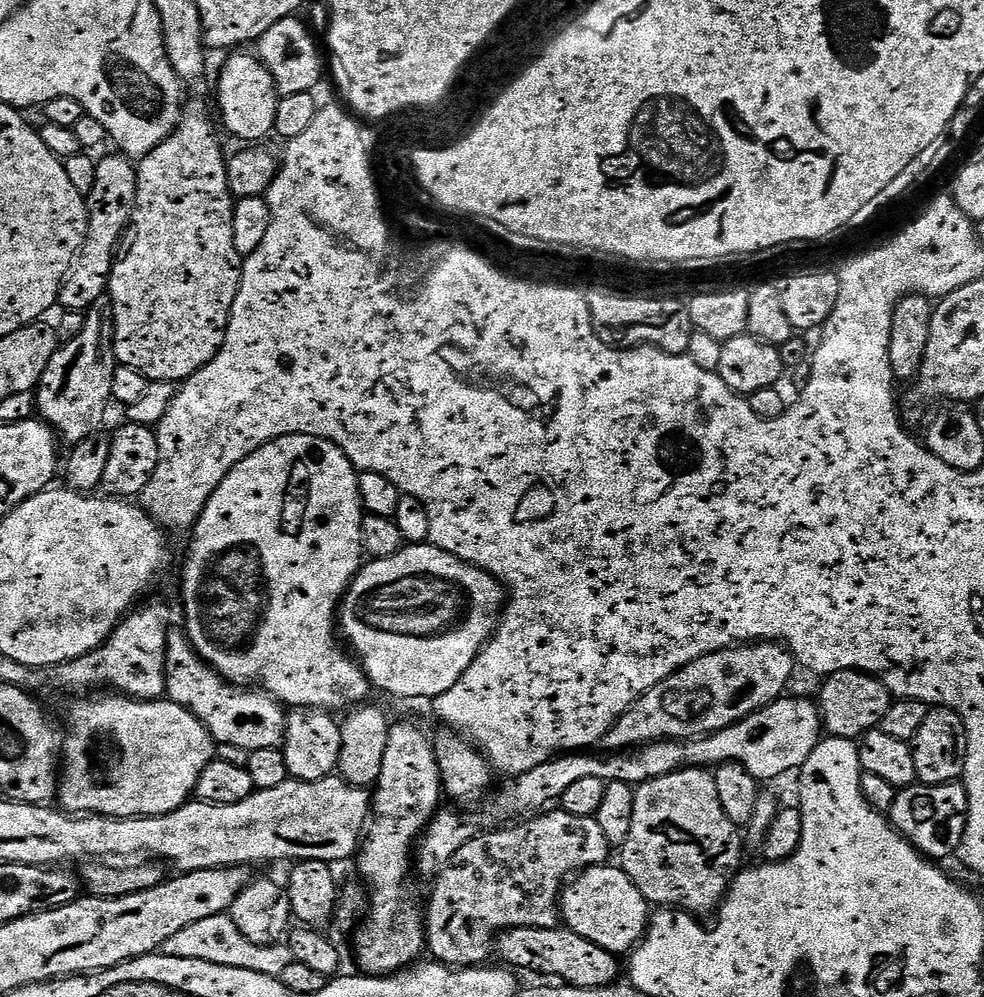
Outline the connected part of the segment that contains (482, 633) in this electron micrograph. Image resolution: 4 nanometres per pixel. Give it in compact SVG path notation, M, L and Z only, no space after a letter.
M431 542L408 544L401 548L398 554L394 554L390 558L372 560L361 567L360 573L352 579L352 584L345 592L344 599L340 601L338 628L346 644L346 639L348 639L349 645L347 644L347 647L351 649L360 667L364 669L368 677L368 683L373 689L381 688L382 691L389 692L392 696L401 696L404 700L420 700L423 696L435 698L446 694L446 690L450 690L450 686L454 686L454 682L458 682L458 678L462 678L462 674L466 674L470 662L474 662L474 658L479 654L480 649L496 633L496 627L500 624L505 603L505 585L493 578L489 572L484 572L475 564L468 564L464 560L459 560L454 554L434 547Z

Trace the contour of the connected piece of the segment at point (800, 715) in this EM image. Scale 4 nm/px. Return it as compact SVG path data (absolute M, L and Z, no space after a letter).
M788 699L775 700L773 704L750 714L745 720L739 720L734 726L730 726L726 730L718 730L709 736L701 736L699 740L659 740L653 744L644 744L640 748L629 748L623 752L605 755L605 760L600 756L588 756L592 754L585 754L580 750L571 754L554 756L552 759L542 762L542 766L534 766L534 770L530 770L526 774L513 776L503 781L505 784L501 786L500 793L496 796L496 816L500 822L512 822L517 818L528 818L533 814L543 813L549 806L559 802L568 787L574 782L579 782L581 778L602 778L607 781L626 782L633 786L639 786L648 780L681 772L684 768L707 769L709 766L722 764L741 764L743 768L750 770L750 774L757 782L776 780L779 776L786 775L787 772L794 771L793 773L795 773L797 770L803 769L806 758L810 758L810 754L820 745L822 721L820 709L813 701L811 704L808 700Z

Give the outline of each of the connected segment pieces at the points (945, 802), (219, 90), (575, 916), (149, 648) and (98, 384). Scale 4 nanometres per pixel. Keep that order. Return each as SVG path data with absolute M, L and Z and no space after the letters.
M919 782L911 784L909 788L901 788L897 791L896 797L894 798L894 802L892 803L892 807L890 809L890 819L892 822L892 827L896 829L896 831L900 832L907 838L907 840L913 844L914 847L920 851L921 854L928 857L929 860L933 862L944 862L940 860L944 860L949 856L949 858L955 857L956 851L958 850L958 846L962 842L962 834L966 834L966 818L968 817L968 795L966 794L966 790L964 789L963 783L957 782L955 784L921 784Z
M240 50L232 56L224 64L224 69L220 72L220 81L216 84L216 96L220 99L220 116L224 119L224 128L232 136L244 140L240 142L264 142L269 135L274 132L274 114L276 113L276 102L278 93L276 91L276 83L270 74L270 70L266 70L266 66L255 54L249 54L247 51Z
M598 864L594 868L585 868L571 881L572 888L565 887L561 891L558 907L563 923L574 934L602 946L608 952L628 954L644 939L644 934L648 931L650 905L638 886L630 882L623 867L612 867Z
M148 604L145 608L137 607L121 619L120 624L110 634L110 638L101 648L87 652L82 658L68 664L57 664L54 669L56 684L72 694L88 694L93 690L111 690L121 696L131 696L133 700L158 700L165 695L167 632L170 627L168 608L164 604Z
M97 306L84 317L84 328L73 340L65 340L50 358L50 366L34 389L36 412L65 445L82 442L90 434L101 431L104 415L112 400L112 383L116 352L112 349L112 313Z

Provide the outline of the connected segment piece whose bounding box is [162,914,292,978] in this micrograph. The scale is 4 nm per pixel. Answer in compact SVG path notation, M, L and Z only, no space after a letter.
M221 914L214 918L202 918L202 922L194 922L194 926L186 926L166 938L162 949L163 955L174 958L190 958L198 962L210 962L218 966L234 966L238 970L254 970L254 974L280 977L282 970L292 964L292 955L287 943L281 942L270 946L258 946L234 926L231 915Z

